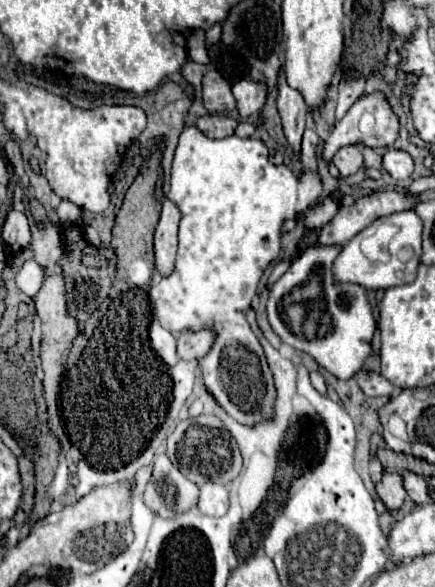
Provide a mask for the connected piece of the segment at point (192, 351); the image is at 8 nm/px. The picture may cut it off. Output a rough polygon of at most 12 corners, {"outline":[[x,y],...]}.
{"outline":[[210,326],[182,332],[178,354],[200,360],[212,348],[216,332]]}

